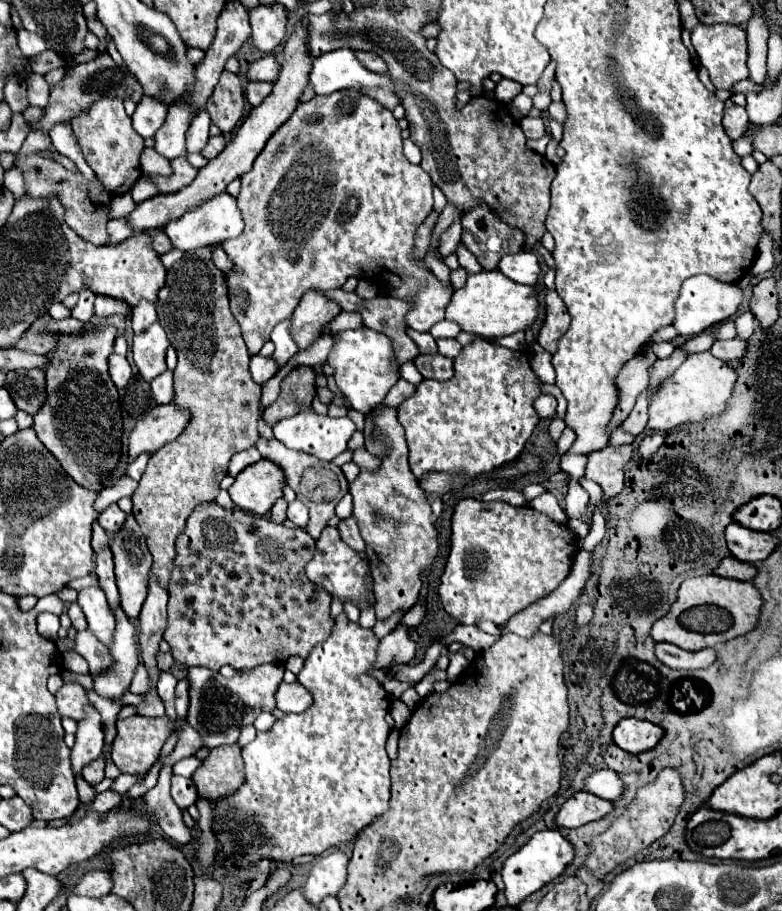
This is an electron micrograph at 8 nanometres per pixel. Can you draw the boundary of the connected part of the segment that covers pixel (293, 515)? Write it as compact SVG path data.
M294 499L290 505L288 505L288 519L298 525L300 529L306 529L308 525L308 507L304 501L300 499Z

